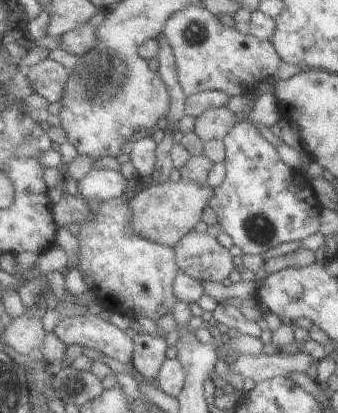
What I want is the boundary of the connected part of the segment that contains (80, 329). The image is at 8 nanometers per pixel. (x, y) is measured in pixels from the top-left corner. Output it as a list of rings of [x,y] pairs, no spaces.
[[[84,313],[63,317],[53,329],[53,333],[66,347],[88,347],[119,363],[129,363],[132,359],[130,337],[98,316]]]

